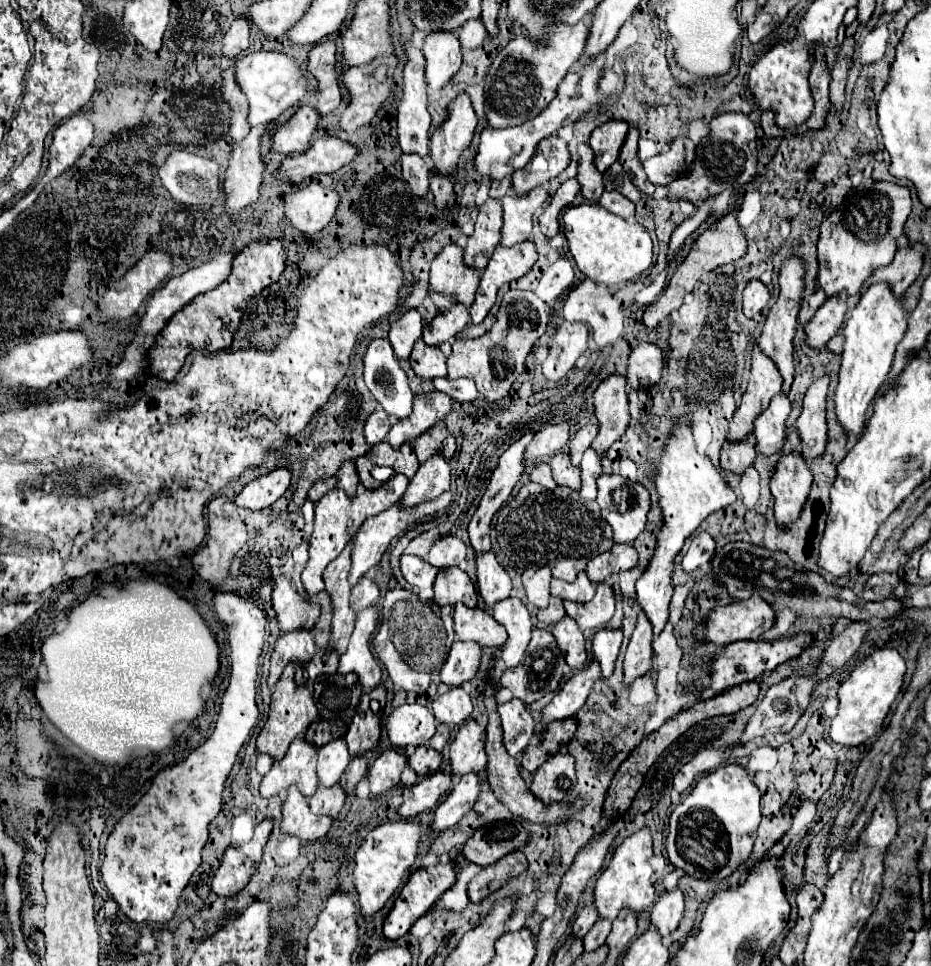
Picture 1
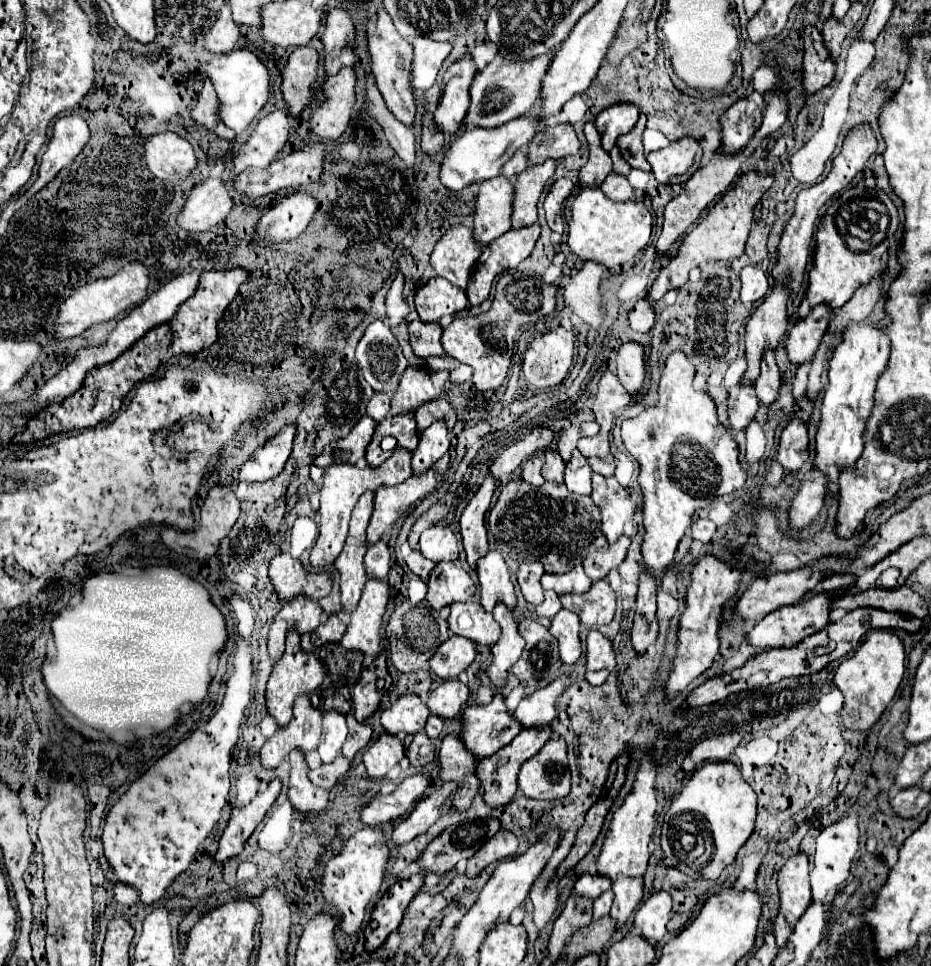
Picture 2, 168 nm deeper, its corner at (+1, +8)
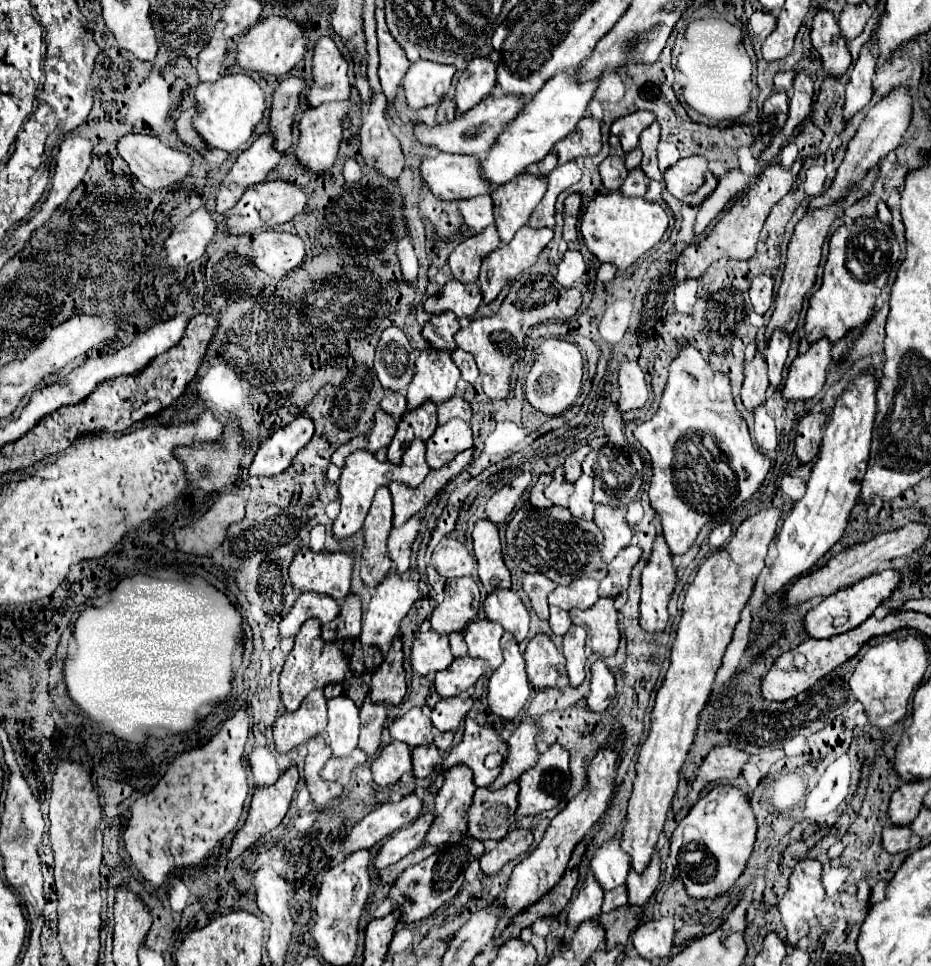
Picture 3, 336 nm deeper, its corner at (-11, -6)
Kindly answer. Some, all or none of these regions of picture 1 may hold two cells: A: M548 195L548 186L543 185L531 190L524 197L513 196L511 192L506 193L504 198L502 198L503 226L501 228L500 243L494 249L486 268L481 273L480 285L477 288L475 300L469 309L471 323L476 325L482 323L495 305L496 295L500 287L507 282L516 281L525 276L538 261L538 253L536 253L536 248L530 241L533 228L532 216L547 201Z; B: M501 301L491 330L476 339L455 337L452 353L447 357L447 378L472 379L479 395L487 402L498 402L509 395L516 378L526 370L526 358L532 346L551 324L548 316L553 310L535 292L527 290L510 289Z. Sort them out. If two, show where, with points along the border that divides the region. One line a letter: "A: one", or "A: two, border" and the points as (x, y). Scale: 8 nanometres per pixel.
A: two, border (529, 241), (516, 243), (510, 247), (499, 245)
B: one

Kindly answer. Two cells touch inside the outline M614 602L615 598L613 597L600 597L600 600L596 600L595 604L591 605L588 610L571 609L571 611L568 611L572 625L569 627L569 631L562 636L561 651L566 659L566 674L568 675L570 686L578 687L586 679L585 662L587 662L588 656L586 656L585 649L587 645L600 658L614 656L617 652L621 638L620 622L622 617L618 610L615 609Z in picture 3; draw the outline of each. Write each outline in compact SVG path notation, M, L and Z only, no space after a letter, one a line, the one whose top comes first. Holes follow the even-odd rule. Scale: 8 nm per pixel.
M600 597L588 610L568 611L572 625L586 630L587 645L600 658L614 656L620 643L622 617L615 609L614 602L613 597Z
M571 625L569 631L562 636L561 651L566 659L566 674L570 686L578 687L585 680L587 632L581 626Z

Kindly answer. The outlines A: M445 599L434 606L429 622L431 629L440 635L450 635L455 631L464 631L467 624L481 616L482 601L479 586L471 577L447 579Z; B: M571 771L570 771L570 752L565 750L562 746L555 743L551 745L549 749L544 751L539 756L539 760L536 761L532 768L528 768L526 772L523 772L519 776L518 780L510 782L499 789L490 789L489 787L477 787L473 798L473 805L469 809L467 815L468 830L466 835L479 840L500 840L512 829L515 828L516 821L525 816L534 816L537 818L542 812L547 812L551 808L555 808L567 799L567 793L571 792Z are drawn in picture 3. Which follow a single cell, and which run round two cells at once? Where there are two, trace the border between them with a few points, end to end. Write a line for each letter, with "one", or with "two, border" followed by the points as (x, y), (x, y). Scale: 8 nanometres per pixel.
A: one
B: two, border (518, 780), (518, 806), (515, 813), (517, 818)

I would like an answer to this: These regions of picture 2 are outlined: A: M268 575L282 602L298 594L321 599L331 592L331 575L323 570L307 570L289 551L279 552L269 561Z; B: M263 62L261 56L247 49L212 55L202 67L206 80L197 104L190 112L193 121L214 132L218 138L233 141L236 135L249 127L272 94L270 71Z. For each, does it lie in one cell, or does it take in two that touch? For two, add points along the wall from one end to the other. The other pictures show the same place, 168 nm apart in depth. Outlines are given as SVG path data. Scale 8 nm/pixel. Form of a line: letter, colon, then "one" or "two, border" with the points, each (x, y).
A: one
B: two, border (206, 79), (210, 81), (218, 99), (216, 116), (236, 134)

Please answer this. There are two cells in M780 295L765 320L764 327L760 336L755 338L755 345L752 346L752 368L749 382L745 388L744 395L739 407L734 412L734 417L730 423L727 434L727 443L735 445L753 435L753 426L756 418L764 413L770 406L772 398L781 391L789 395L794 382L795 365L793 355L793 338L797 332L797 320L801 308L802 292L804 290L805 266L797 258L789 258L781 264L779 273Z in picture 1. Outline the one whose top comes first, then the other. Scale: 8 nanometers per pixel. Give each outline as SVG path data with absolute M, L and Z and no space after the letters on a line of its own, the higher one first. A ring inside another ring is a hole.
M795 257L785 259L781 264L779 274L780 295L777 302L775 302L776 304L771 307L767 317L763 318L765 320L764 327L761 335L755 338L755 343L760 348L761 354L764 354L764 357L768 357L769 361L776 365L776 369L778 369L778 373L783 379L782 392L788 396L794 382L793 338L795 332L797 332L798 312L801 308L800 303L803 300L805 266Z
M758 345L752 346L752 368L749 382L739 407L734 412L727 434L727 443L735 445L753 435L756 418L770 406L772 398L782 391L783 379L776 365L761 354Z

